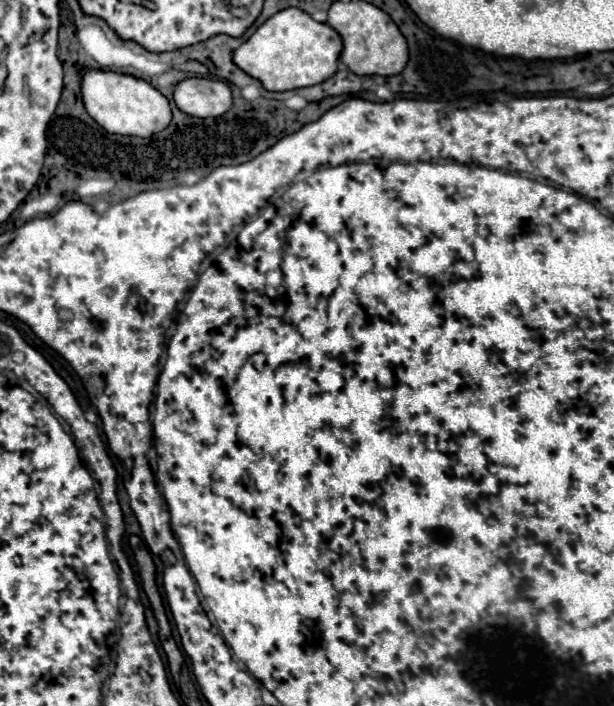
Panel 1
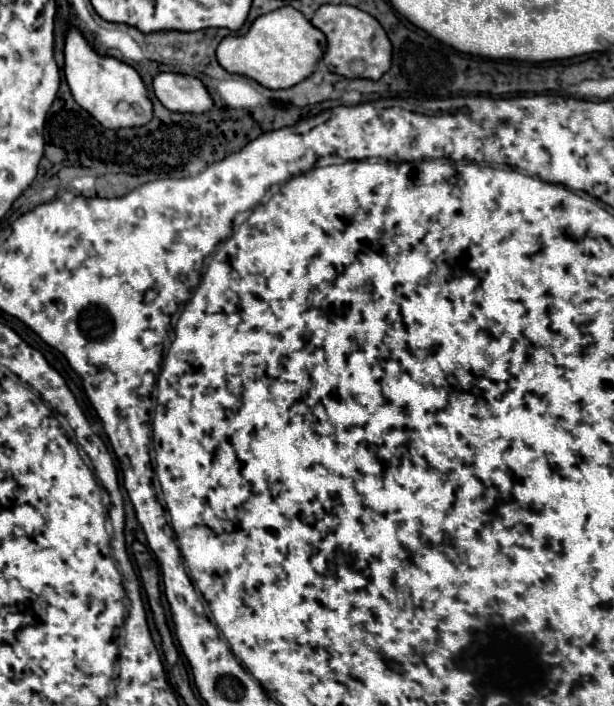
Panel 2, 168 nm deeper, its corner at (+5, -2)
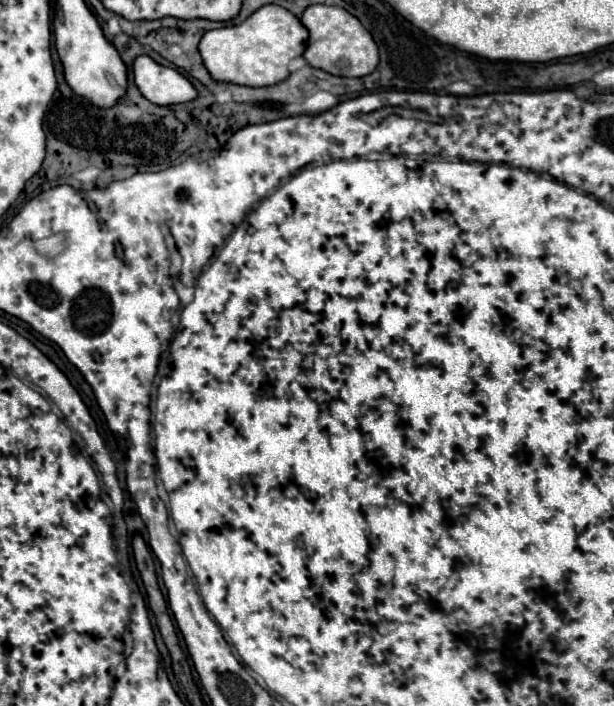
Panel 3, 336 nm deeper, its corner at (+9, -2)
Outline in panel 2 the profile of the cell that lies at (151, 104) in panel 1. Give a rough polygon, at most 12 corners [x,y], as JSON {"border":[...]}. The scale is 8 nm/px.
{"border":[[65,39],[73,99],[103,127],[139,127],[153,103],[139,73]]}

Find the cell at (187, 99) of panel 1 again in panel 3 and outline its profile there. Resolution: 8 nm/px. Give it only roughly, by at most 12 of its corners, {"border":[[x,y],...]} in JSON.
{"border":[[137,57],[139,91],[155,105],[197,99],[197,89],[173,67]]}

